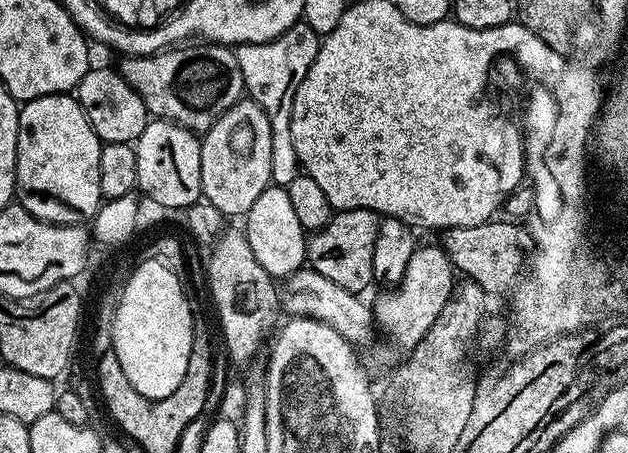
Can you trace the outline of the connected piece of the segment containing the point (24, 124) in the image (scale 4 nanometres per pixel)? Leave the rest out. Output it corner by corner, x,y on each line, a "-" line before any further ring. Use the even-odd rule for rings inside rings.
55,93
23,102
18,123
18,151
16,152
16,192
18,203
30,215
51,225
84,225
95,218
102,198
98,187
98,155
100,136
90,127
75,96

